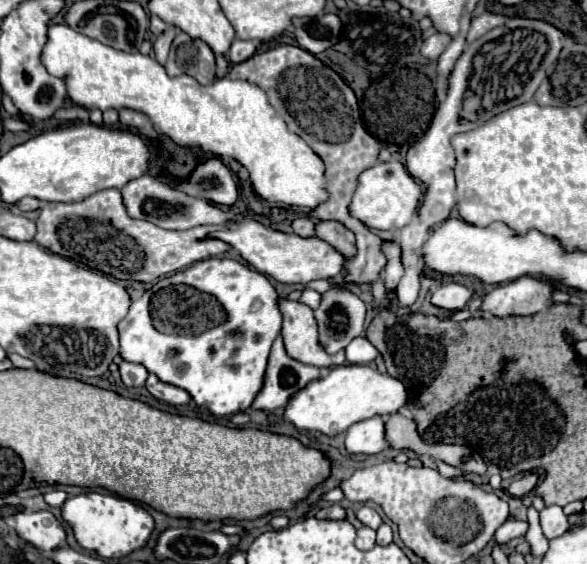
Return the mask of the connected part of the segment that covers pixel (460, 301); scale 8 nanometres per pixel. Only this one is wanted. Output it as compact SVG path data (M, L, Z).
M449 281L449 283L445 283L445 285L441 285L433 291L431 303L435 307L441 307L441 309L447 309L447 311L455 313L455 311L465 309L465 305L469 303L471 297L473 297L473 293L471 293L469 287Z

